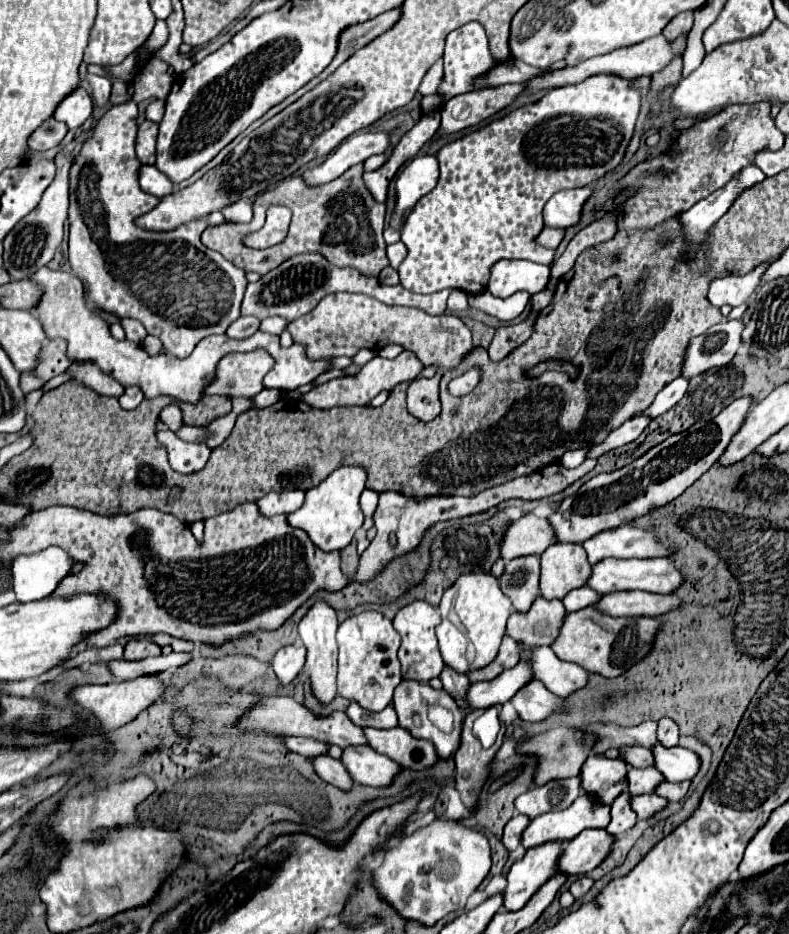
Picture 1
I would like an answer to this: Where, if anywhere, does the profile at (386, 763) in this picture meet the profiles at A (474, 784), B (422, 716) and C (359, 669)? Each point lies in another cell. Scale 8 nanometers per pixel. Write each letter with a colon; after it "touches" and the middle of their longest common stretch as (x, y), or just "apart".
A: apart
B: apart
C: apart

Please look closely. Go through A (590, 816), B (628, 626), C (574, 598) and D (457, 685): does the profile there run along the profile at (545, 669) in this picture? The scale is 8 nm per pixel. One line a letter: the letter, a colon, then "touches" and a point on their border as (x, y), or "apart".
A: apart
B: touches (566, 660)
C: apart
D: apart

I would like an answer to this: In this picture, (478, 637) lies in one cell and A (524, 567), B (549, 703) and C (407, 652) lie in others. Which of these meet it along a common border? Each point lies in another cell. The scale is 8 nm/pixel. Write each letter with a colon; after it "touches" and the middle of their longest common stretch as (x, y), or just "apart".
A: touches (505, 594)
B: apart
C: touches (437, 637)

